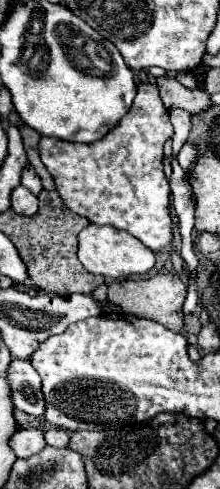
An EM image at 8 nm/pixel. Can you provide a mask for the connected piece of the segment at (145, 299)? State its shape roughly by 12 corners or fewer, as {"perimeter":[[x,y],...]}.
{"perimeter":[[179,274],[111,282],[123,312],[173,332],[185,324]]}

